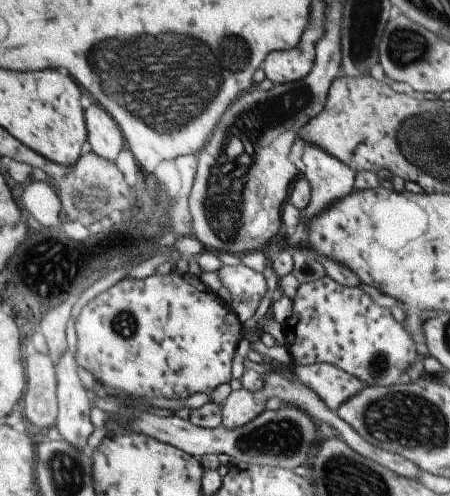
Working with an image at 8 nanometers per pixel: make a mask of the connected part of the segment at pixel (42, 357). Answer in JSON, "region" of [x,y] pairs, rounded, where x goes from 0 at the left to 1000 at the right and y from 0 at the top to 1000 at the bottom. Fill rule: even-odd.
{"region":[[[78,710],[60,722],[60,792],[53,796],[53,833],[58,853],[71,861],[91,861],[96,871],[118,863],[131,841],[131,760],[122,730],[109,714]]]}

